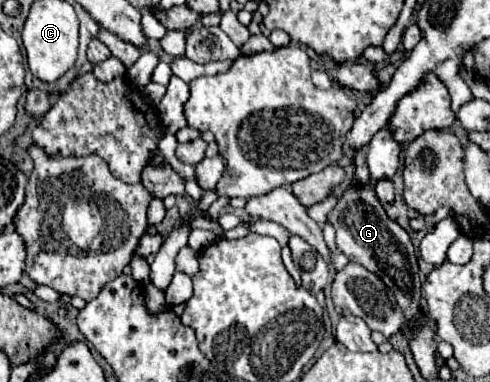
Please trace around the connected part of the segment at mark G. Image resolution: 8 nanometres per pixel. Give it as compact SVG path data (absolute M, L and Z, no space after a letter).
M362 149L354 151L352 159L356 165L354 181L364 183L364 185L358 187L356 191L346 191L328 217L328 221L336 227L336 245L350 261L360 263L368 271L376 273L386 283L386 287L390 287L394 291L396 301L402 307L404 317L406 317L406 325L408 325L410 315L414 315L414 311L420 311L424 307L422 293L420 293L420 277L418 277L418 261L416 261L414 245L410 241L410 235L396 221L388 219L372 185L368 185L370 175L366 171L364 151Z

